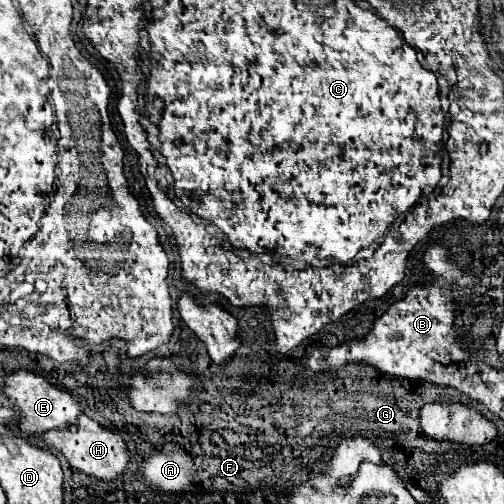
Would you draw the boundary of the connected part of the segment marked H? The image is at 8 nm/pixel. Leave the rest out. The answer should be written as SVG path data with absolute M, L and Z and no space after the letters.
M81 414L81 418L77 418L75 432L71 432L69 428L67 430L49 430L41 438L49 448L55 448L57 452L61 452L67 458L71 468L77 468L77 470L81 470L89 476L101 478L101 480L117 478L119 474L125 472L125 464L129 462L129 452L123 444L123 438L117 432L101 428L95 420L91 420L85 414Z

